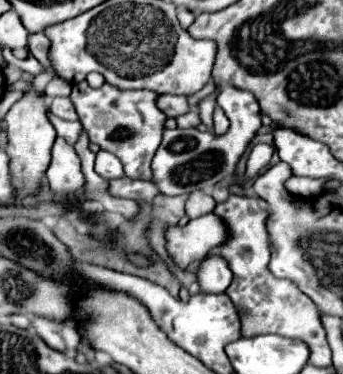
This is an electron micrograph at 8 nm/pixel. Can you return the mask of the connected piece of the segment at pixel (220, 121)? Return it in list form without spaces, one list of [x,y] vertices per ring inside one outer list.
[[[216,107],[216,109],[214,109],[212,119],[214,119],[214,133],[226,133],[226,131],[228,131],[230,121],[226,119],[226,115],[224,115],[224,111],[222,111],[220,107]]]

